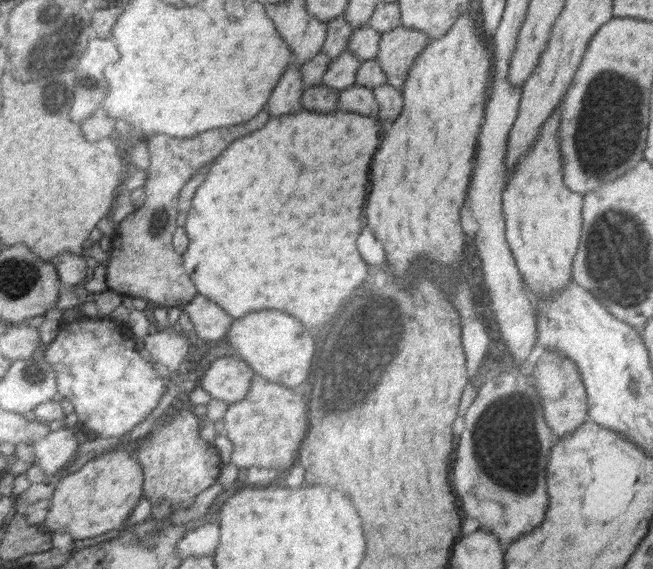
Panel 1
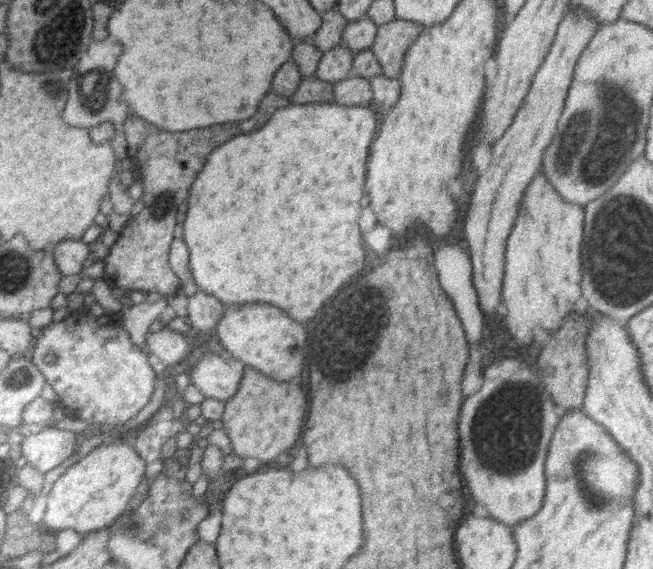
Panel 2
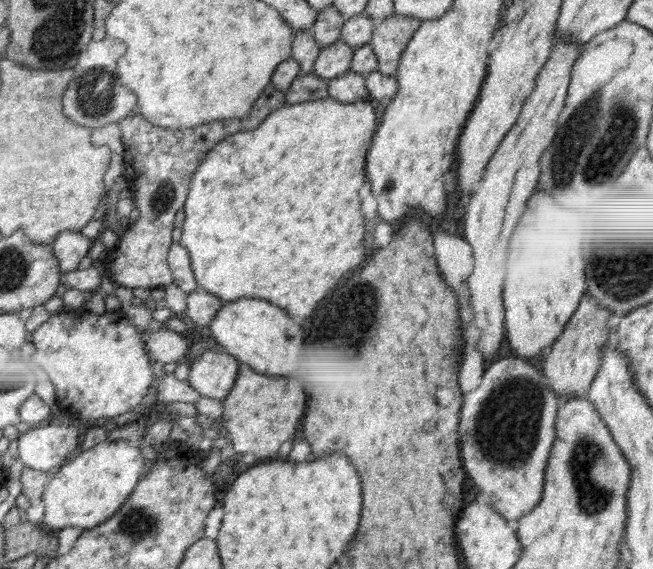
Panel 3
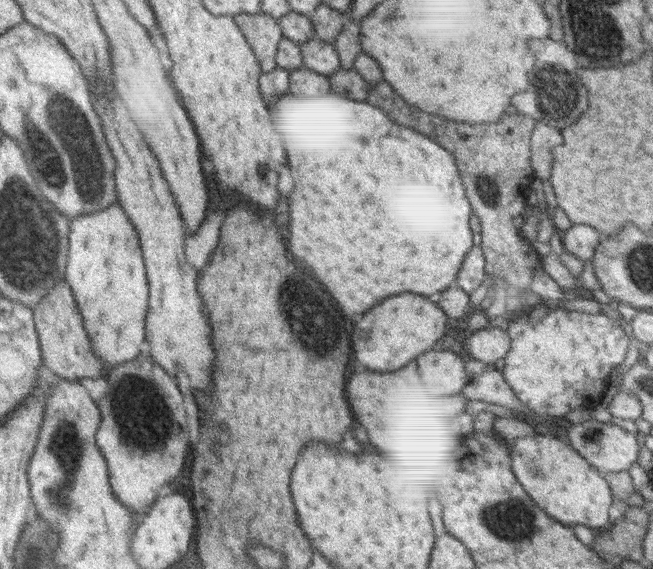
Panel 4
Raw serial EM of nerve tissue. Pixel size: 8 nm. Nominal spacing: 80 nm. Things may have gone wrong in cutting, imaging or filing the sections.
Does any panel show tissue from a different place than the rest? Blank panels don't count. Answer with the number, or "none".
none

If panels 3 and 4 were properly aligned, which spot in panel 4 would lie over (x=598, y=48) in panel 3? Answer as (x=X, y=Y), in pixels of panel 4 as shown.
(x=54, y=48)

